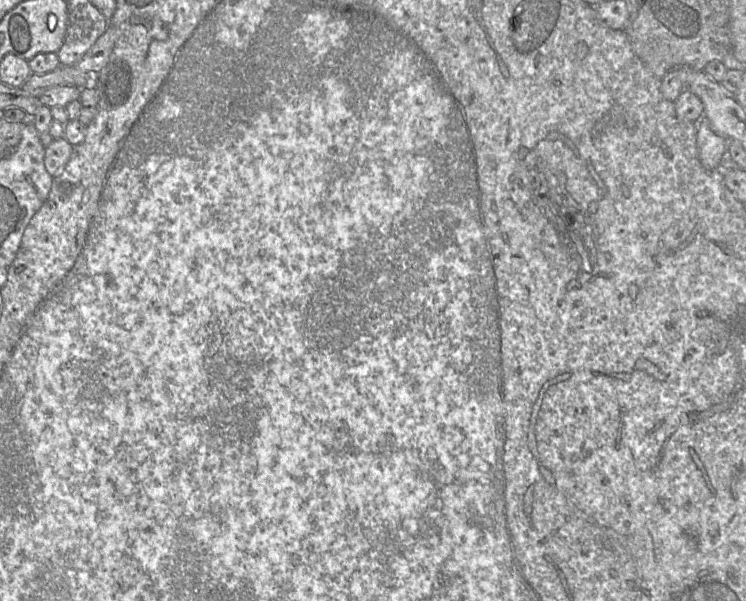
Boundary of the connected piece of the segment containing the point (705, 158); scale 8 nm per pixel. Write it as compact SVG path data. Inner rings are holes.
M705 117L697 122L696 129L698 155L702 165L709 170L720 169L729 140L717 134Z

